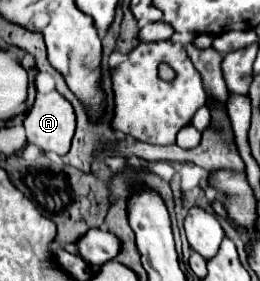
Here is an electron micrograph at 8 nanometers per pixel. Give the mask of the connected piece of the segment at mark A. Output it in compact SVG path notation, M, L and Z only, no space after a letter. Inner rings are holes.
M56 90L38 94L28 116L24 118L28 144L38 146L42 152L68 154L70 140L76 128L76 116L70 102Z

